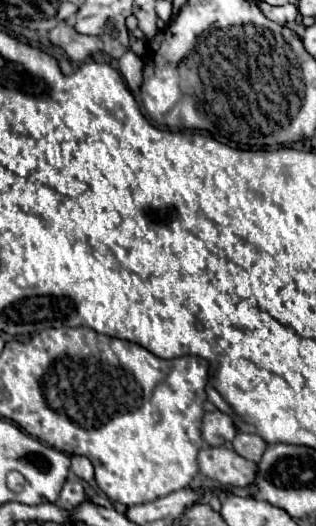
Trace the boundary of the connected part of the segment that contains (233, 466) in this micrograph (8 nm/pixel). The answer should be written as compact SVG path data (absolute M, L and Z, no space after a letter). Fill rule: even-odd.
M225 446L201 448L197 462L201 474L221 486L249 486L249 482L253 482L253 474L257 472L255 462L241 458L235 450L227 450Z

